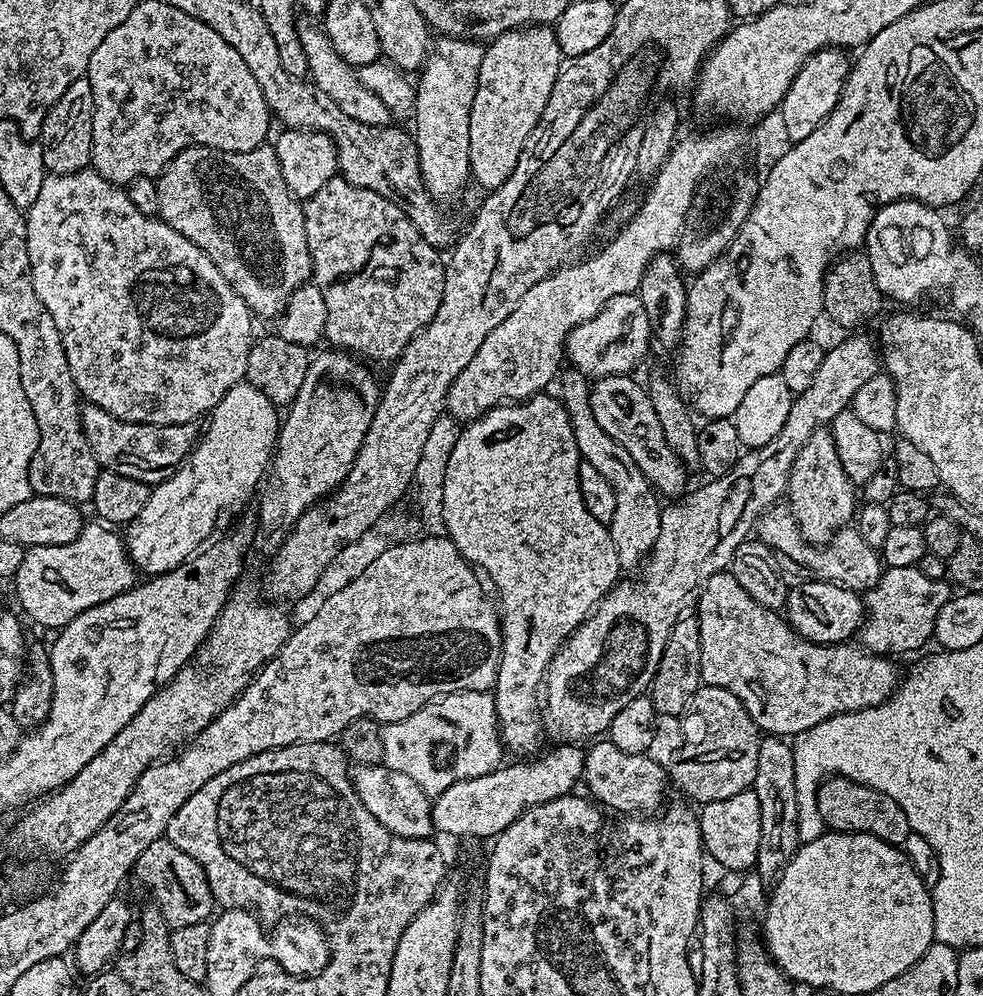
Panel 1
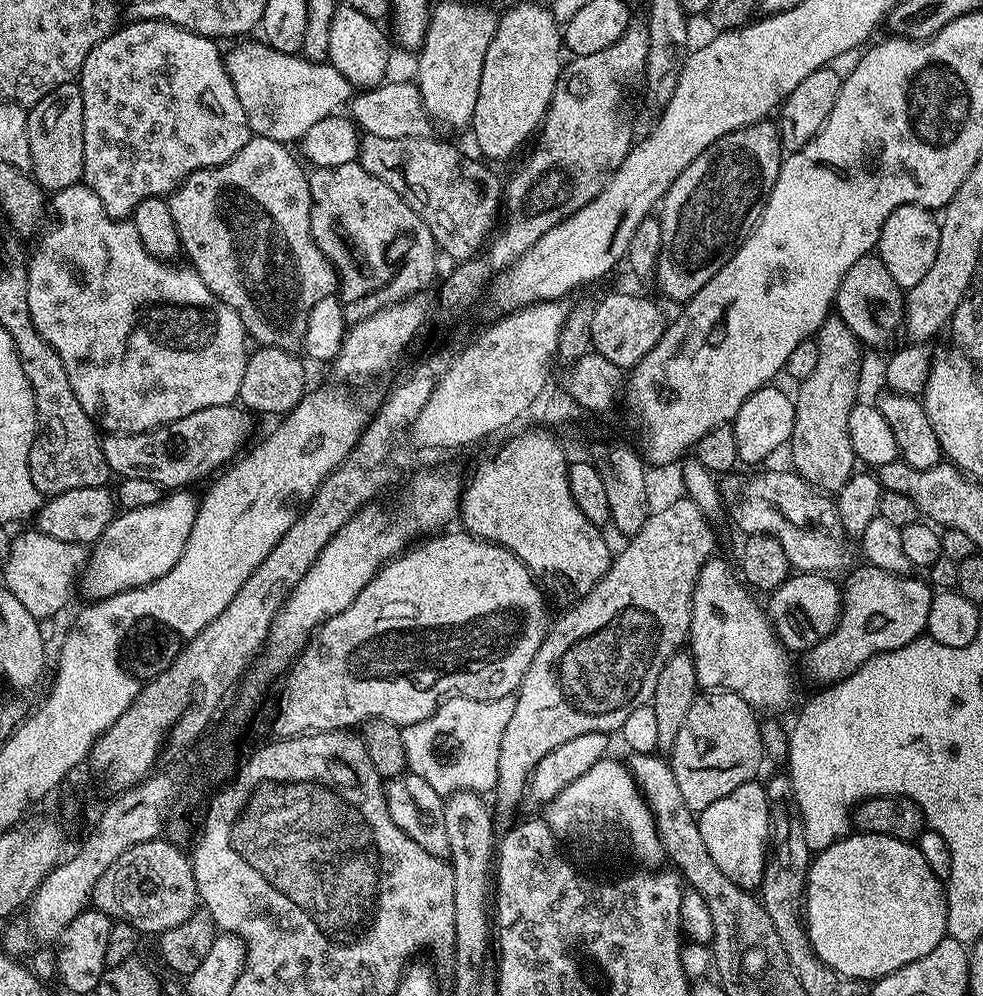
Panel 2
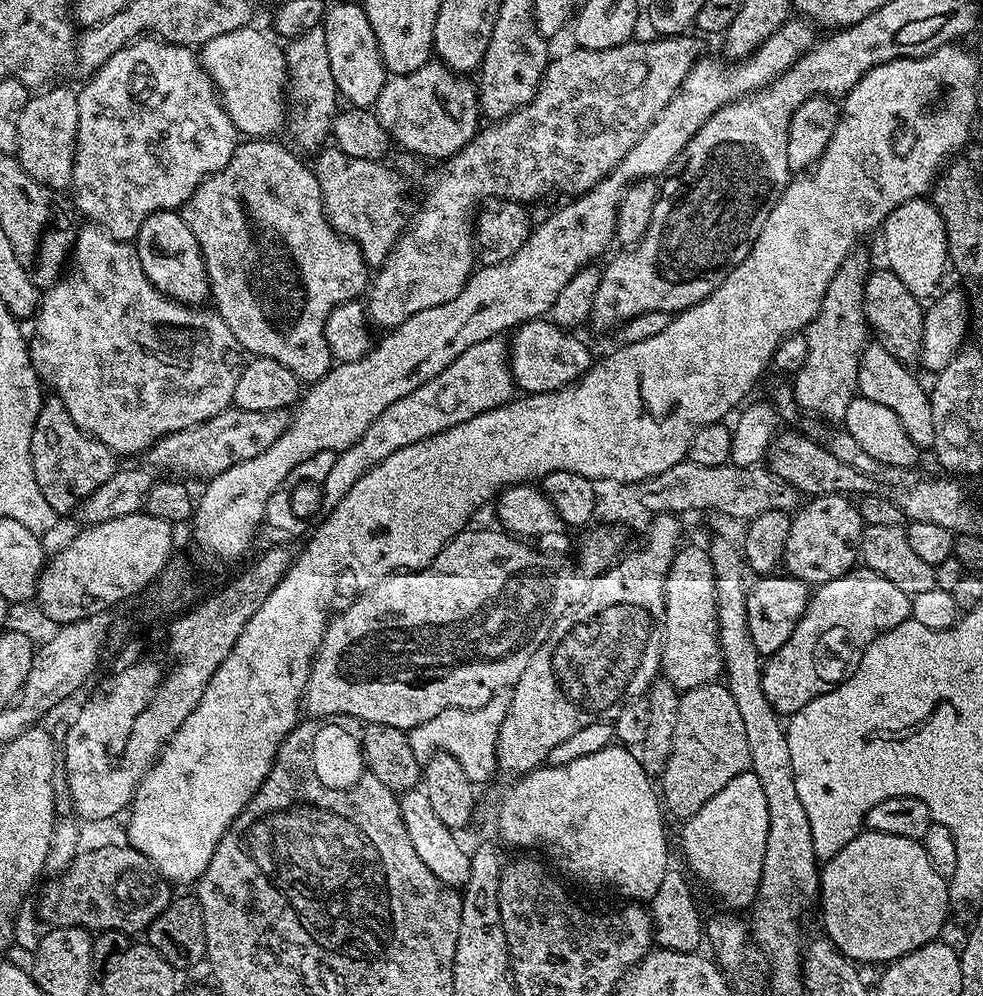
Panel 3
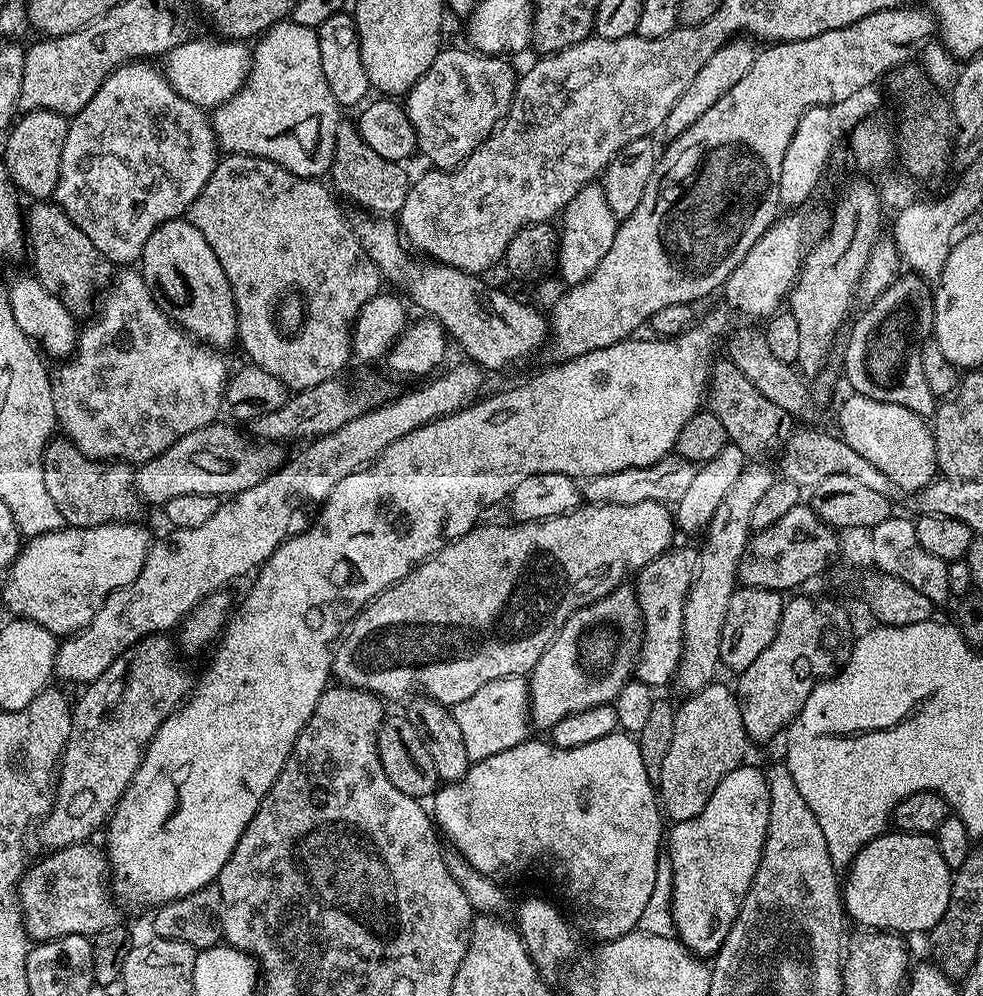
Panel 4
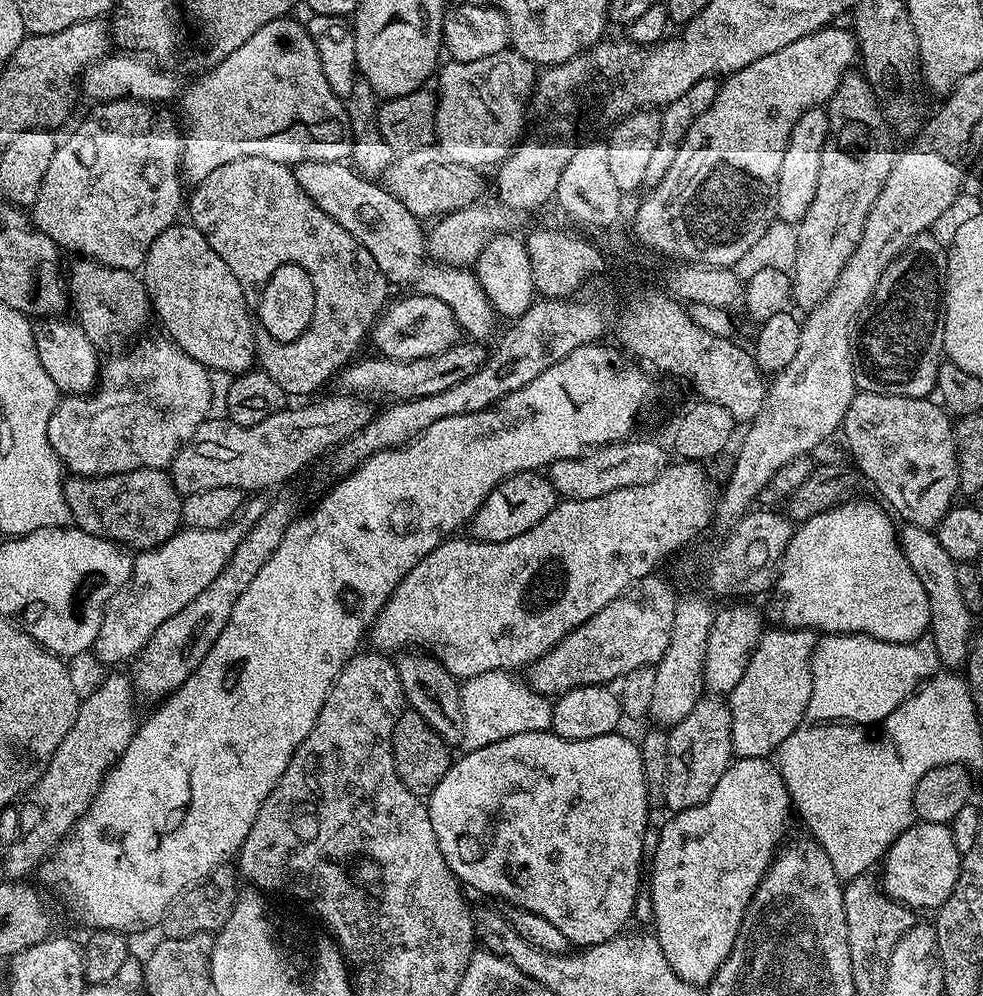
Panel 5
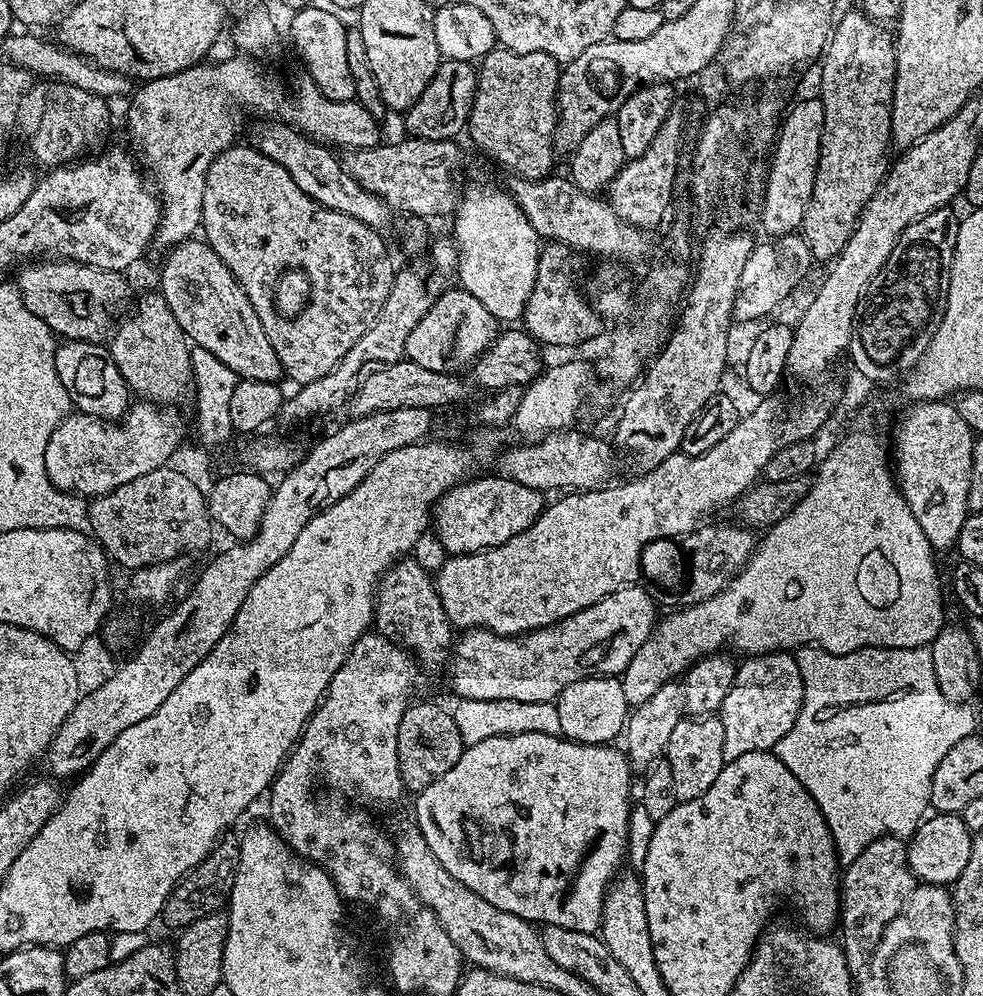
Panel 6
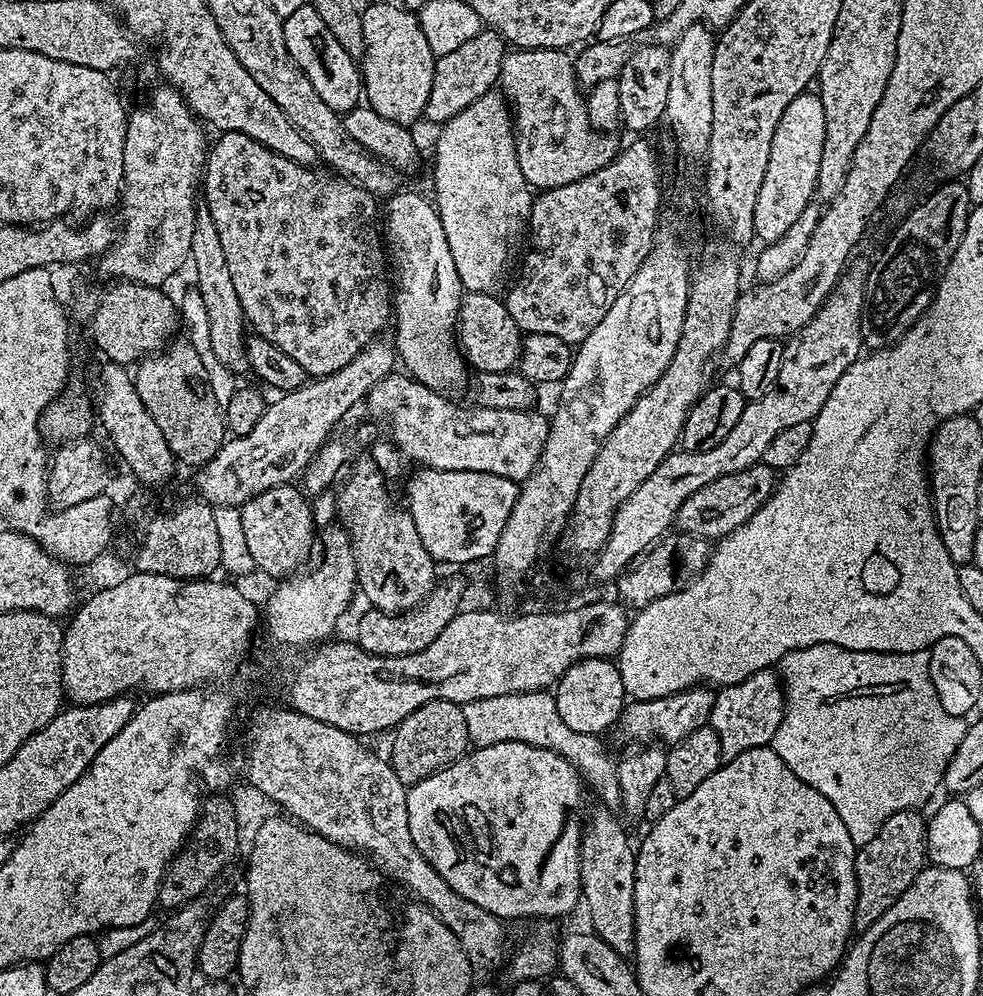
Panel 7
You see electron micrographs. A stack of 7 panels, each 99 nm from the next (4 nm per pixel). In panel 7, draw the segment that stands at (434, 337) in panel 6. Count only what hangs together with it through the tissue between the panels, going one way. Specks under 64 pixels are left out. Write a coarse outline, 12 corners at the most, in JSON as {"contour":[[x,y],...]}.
{"contour":[[492,292],[463,293],[458,342],[481,372],[511,372],[522,333]]}

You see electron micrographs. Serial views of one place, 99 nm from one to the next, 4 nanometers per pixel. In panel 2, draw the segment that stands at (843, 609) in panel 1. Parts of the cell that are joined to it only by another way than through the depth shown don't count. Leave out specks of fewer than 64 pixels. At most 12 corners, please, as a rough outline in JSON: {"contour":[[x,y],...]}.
{"contour":[[796,572],[767,597],[789,653],[807,653],[840,621],[842,588]]}

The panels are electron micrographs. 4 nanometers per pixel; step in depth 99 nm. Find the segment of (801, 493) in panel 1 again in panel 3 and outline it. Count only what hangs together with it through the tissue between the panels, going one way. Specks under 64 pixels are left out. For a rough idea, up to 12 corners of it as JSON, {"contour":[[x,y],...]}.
{"contour":[[853,250],[806,329],[797,405],[842,422],[858,395],[867,254]]}

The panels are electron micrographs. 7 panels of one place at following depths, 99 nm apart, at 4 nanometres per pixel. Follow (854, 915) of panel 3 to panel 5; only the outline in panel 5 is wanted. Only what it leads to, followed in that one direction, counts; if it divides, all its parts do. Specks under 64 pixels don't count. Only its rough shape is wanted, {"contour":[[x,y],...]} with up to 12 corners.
{"contour":[[913,823],[882,857],[882,887],[938,910],[961,852],[946,824]]}

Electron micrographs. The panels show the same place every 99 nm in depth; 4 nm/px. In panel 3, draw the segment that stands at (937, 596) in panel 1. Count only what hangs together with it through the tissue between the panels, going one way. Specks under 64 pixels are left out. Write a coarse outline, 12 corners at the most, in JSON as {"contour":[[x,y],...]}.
{"contour":[[863,566],[815,585],[762,690],[778,713],[849,680],[913,597]]}

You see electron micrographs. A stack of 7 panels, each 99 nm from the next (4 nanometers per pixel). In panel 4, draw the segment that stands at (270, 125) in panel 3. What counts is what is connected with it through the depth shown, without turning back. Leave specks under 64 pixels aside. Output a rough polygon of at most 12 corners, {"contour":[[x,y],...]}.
{"contour":[[193,38],[165,53],[171,88],[205,110],[251,68],[243,41]]}

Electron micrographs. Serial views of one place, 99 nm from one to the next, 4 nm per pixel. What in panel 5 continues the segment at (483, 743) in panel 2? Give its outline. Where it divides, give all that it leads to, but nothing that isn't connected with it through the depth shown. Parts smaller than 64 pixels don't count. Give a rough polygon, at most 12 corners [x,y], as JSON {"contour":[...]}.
{"contour":[[508,670],[460,684],[473,752],[547,732],[553,701]]}

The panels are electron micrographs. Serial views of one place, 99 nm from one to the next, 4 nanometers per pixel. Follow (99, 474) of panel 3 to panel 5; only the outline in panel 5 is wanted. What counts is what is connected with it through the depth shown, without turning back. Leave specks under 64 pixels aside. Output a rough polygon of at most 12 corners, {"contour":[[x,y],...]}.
{"contour":[[163,468],[64,481],[72,524],[128,550],[180,531]]}

